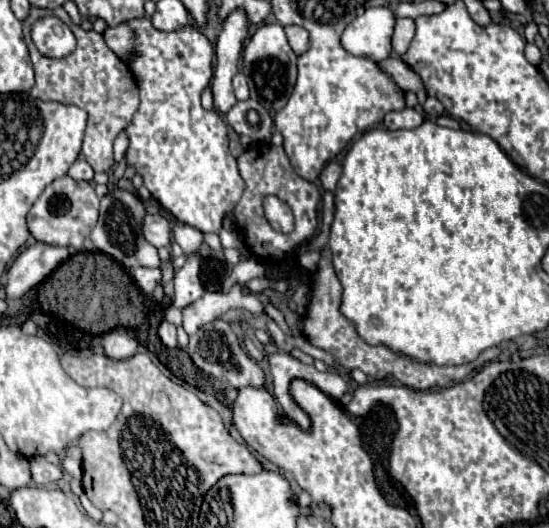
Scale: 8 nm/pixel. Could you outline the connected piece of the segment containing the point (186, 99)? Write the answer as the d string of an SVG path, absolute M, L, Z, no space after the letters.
M149 17L129 19L121 25L107 27L107 45L113 53L127 63L137 87L139 87L139 109L125 129L129 137L129 147L125 151L125 161L143 177L143 185L149 189L151 197L157 199L173 217L181 223L197 227L199 231L219 233L225 213L233 211L235 203L243 193L243 179L237 171L237 161L229 153L227 125L221 115L205 111L201 107L201 91L209 85L213 77L213 55L215 49L211 41L195 27L185 25L177 31L159 31L151 25Z

